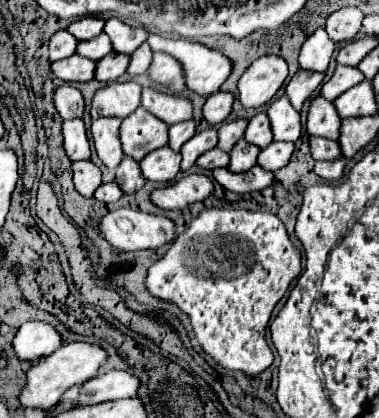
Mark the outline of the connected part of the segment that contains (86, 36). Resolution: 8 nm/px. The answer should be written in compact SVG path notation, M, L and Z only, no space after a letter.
M87 16L87 18L81 18L81 20L73 22L67 30L79 40L91 40L91 38L95 38L103 32L103 24L105 24L105 18Z

